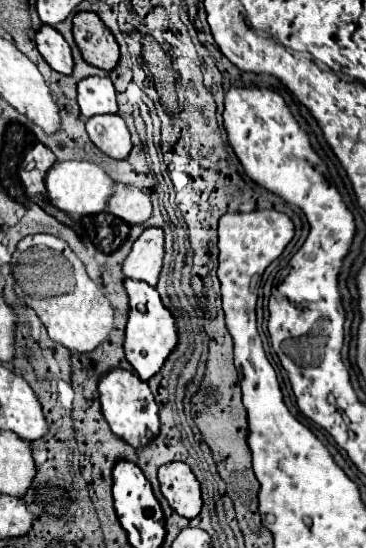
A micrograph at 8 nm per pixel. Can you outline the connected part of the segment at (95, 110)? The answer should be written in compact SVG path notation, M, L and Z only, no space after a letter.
M87 77L79 81L79 107L85 117L103 115L103 113L117 113L117 99L113 81L105 77Z

